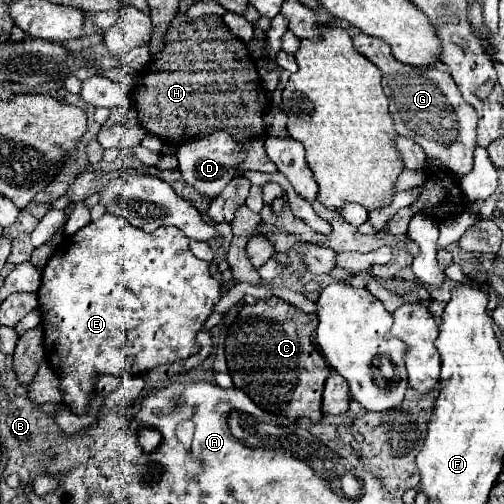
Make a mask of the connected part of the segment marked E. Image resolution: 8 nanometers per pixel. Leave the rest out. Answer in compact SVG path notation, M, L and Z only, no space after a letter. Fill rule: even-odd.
M104 214L100 220L86 224L82 230L78 230L74 236L64 236L64 240L56 246L52 258L42 270L42 286L38 290L38 302L42 312L42 330L44 330L44 352L46 360L54 368L54 372L60 378L60 388L64 392L66 404L72 408L72 412L82 414L88 406L88 398L94 394L92 380L100 374L112 374L112 376L130 376L130 374L142 374L148 372L160 364L174 362L178 358L188 358L198 352L196 346L196 334L200 332L206 318L212 314L212 306L220 300L220 282L210 276L210 264L206 260L196 258L188 250L188 238L176 228L176 226L160 226L152 234L128 224L122 216Z

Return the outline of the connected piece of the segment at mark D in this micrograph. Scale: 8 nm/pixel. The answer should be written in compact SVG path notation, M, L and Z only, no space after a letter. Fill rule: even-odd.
M216 130L200 140L190 140L188 144L180 146L180 172L196 192L204 196L220 196L226 184L244 170L260 170L260 172L276 172L276 164L264 152L264 140L250 140L246 144L238 144L232 140L228 132Z

